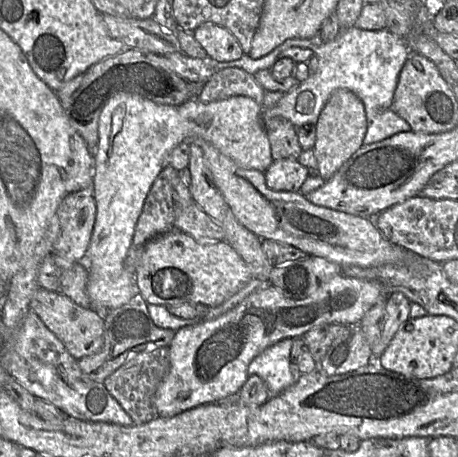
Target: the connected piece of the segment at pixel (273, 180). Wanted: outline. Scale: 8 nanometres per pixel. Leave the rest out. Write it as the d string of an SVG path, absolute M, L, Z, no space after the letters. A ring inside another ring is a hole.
M286 158L273 160L264 175L272 190L300 192L309 172L298 160Z

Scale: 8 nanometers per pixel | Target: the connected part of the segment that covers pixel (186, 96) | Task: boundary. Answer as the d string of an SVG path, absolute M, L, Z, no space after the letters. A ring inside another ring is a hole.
M128 48L117 55L95 63L83 75L80 87L71 96L64 110L75 130L85 140L89 152L96 148L99 139L99 117L110 97L118 92L138 94L158 104L179 106L196 98L201 88L175 73L165 56L137 48Z

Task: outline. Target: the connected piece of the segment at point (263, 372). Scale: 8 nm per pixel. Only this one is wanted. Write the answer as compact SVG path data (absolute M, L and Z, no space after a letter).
M293 340L278 341L256 356L248 366L248 376L261 377L267 385L270 398L292 386L302 375L296 366L291 365Z

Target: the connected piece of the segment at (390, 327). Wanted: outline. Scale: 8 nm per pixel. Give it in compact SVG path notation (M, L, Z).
M394 292L386 299L386 319L379 341L372 346L374 361L384 352L400 327L410 318L411 302L400 293Z

